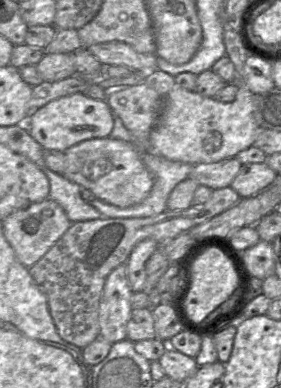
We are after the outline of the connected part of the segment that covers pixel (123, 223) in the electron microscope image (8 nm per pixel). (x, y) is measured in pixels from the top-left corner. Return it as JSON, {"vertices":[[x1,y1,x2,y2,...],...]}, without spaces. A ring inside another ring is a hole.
{"vertices":[[229,186,213,190,206,203,185,210,166,210,144,218,100,218,73,222,51,249,29,268,47,298,59,335,80,349,87,347,100,336,99,304,105,282,114,269,127,262,139,242,145,239,153,239,158,243,171,241,228,210,240,199,238,193]]}

